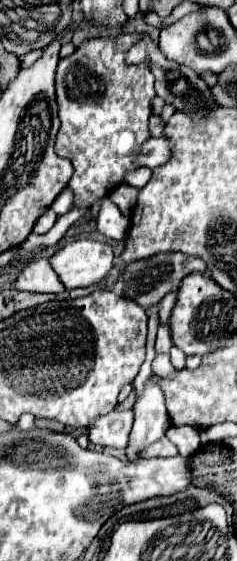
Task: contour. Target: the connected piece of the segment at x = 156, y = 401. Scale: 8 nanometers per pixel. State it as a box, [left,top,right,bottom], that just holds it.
[129,386,167,460]

